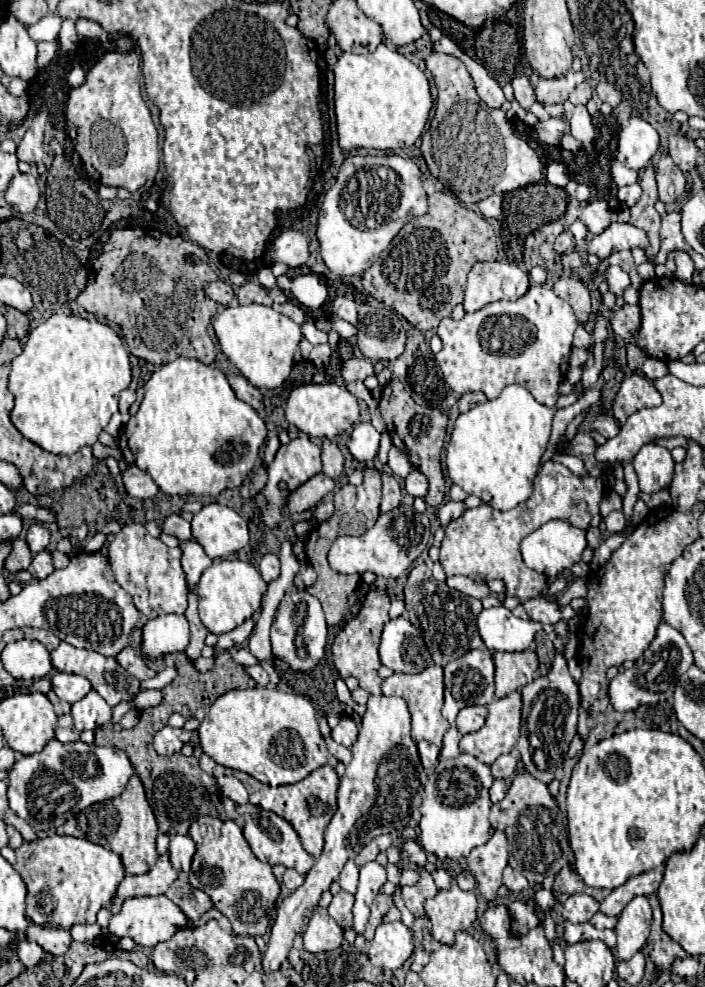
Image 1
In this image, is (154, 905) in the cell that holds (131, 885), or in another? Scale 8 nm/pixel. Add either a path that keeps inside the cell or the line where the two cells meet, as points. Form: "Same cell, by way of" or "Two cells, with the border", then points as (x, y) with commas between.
Two cells, with the border (111, 915), (120, 912), (122, 906), (124, 905), (124, 902), (126, 900), (129, 900), (130, 898), (165, 895)

